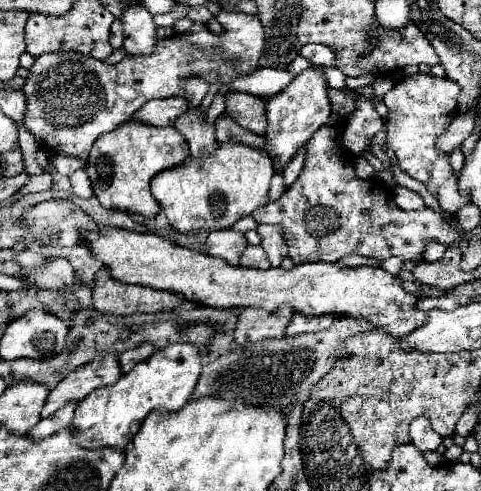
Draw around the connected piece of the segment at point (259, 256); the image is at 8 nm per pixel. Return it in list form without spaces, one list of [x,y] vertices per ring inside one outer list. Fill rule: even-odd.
[[[247,246],[241,256],[241,264],[245,268],[259,268],[259,270],[267,270],[271,266],[261,246]]]

